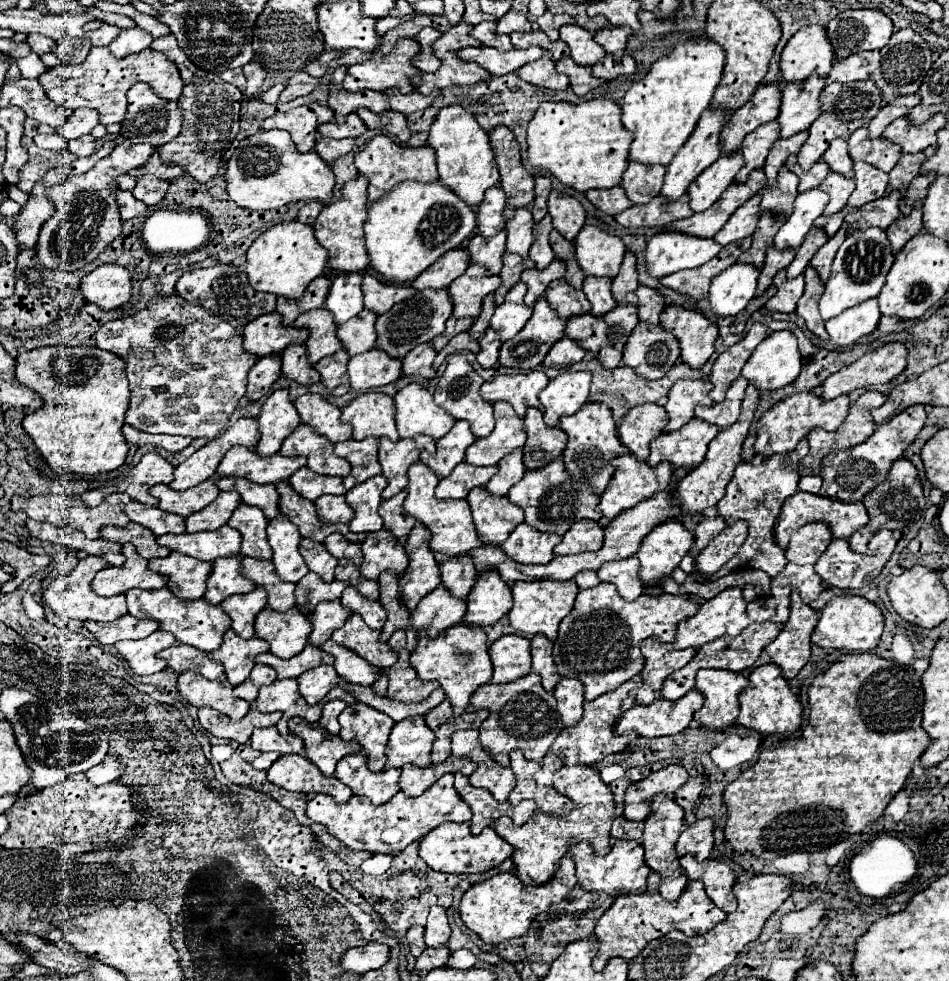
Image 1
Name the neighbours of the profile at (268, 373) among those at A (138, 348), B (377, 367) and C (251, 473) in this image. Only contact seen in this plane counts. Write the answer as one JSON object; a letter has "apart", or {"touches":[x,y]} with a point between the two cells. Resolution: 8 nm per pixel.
{"A":{"touches":[247,376]},"B":"apart","C":"apart"}

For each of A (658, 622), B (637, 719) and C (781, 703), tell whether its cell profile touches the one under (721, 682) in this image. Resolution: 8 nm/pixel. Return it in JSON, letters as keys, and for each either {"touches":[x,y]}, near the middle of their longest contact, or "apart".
{"A":"apart","B":{"touches":[702,701]},"C":{"touches":[738,699]}}

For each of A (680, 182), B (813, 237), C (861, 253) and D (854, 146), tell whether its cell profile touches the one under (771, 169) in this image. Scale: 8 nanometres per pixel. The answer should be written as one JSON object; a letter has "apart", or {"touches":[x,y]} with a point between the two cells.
{"A":"apart","B":"apart","C":"apart","D":"apart"}

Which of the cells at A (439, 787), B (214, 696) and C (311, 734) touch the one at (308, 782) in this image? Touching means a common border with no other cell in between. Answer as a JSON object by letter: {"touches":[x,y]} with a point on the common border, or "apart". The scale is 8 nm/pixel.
{"A":{"touches":[333,798]},"B":"apart","C":{"touches":[316,767]}}

